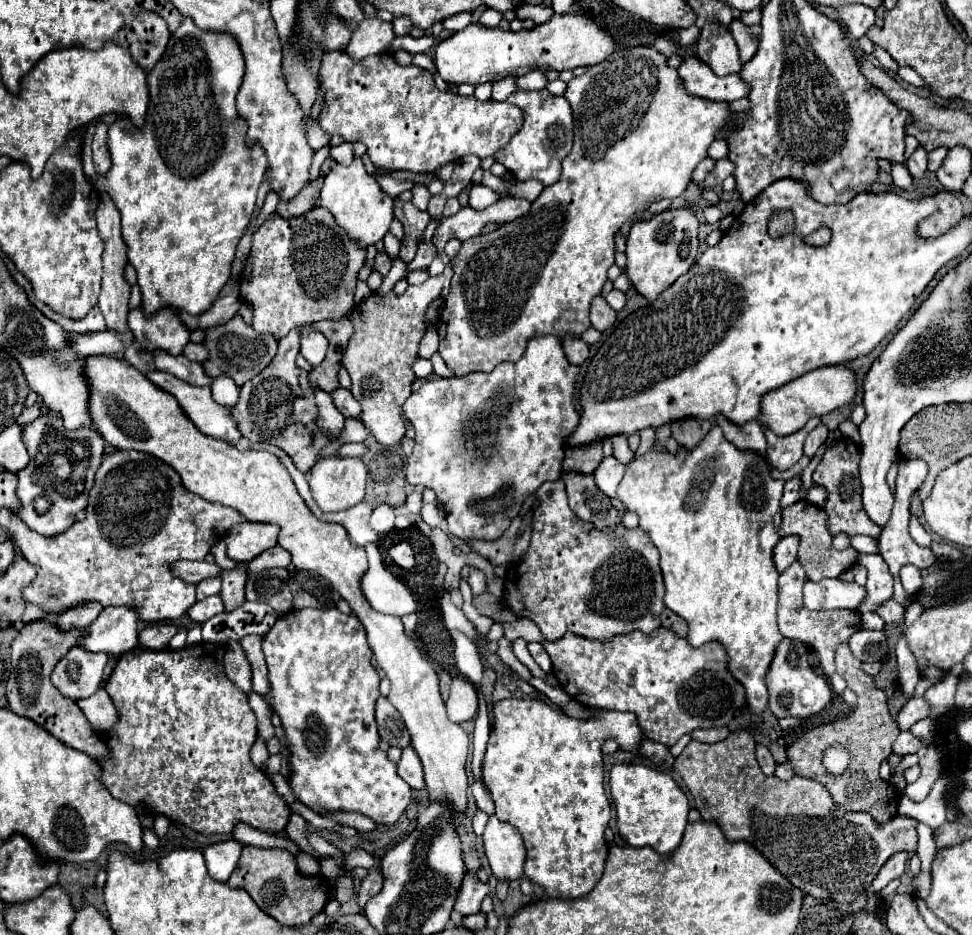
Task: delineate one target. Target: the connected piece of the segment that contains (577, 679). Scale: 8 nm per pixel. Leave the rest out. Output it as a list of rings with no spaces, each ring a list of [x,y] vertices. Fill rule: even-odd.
[[[659,627],[649,635],[633,631],[627,635],[615,635],[605,643],[589,641],[567,633],[563,639],[555,643],[547,643],[541,639],[541,645],[545,647],[545,651],[553,661],[553,675],[557,677],[561,689],[573,701],[585,707],[631,711],[637,715],[645,737],[663,743],[667,747],[675,745],[685,733],[691,733],[695,729],[715,729],[715,727],[729,725],[735,713],[745,705],[745,689],[731,675],[727,667],[727,651],[717,641],[709,641],[701,647],[693,647],[689,645],[687,639],[675,635],[665,627]]]

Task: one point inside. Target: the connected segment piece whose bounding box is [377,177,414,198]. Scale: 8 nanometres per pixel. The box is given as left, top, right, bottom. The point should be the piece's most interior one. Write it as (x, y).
(393, 187)

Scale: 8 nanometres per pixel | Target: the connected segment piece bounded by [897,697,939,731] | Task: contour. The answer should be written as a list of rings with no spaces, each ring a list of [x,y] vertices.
[[[911,697],[903,709],[899,711],[897,715],[897,725],[901,731],[907,731],[913,723],[921,721],[921,719],[931,719],[931,721],[937,721],[939,715],[931,711],[931,705],[923,699],[923,697]]]

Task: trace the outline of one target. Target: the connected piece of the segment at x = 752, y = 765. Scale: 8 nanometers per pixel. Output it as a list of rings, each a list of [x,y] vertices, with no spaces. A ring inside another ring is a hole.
[[[733,731],[725,741],[713,745],[691,741],[675,759],[675,771],[683,777],[693,795],[695,809],[705,821],[717,821],[729,841],[747,841],[755,845],[795,887],[817,899],[851,903],[869,889],[877,871],[891,855],[899,851],[915,853],[917,849],[917,821],[913,817],[897,815],[889,823],[879,825],[871,817],[861,817],[867,813],[843,811],[819,781],[797,775],[795,779],[781,781],[779,777],[763,775],[755,759],[755,741],[749,731]]]

